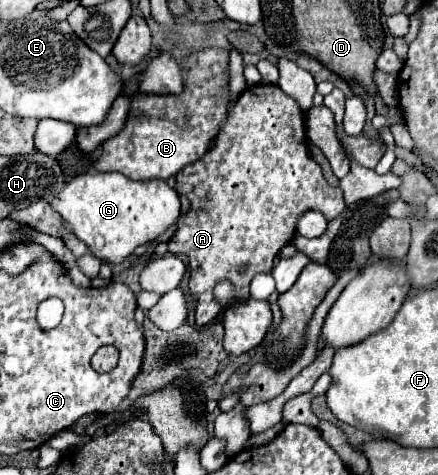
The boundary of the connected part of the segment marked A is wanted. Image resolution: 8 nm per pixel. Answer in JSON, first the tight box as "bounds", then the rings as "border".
{"bounds":[169,85,345,327],"border":[[[253,85],[247,87],[233,103],[221,131],[201,161],[191,163],[177,175],[177,191],[187,195],[191,209],[179,219],[177,231],[169,241],[171,253],[185,253],[189,257],[189,289],[197,299],[195,323],[199,327],[211,325],[221,311],[221,305],[213,299],[213,287],[219,279],[231,279],[239,301],[247,301],[249,283],[259,273],[271,273],[273,259],[279,251],[297,235],[297,221],[309,213],[319,211],[327,221],[337,217],[345,209],[343,189],[333,187],[323,177],[321,167],[309,155],[309,143],[305,135],[305,111],[277,85]]]}

